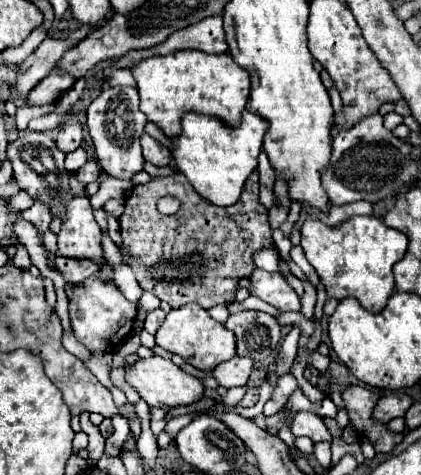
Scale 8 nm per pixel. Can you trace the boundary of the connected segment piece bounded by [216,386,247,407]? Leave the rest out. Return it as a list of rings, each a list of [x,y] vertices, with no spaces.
[[[246,386],[232,387],[228,389],[228,392],[225,395],[220,396],[218,399],[216,399],[216,402],[229,407],[236,406],[238,402],[243,398],[246,391]]]

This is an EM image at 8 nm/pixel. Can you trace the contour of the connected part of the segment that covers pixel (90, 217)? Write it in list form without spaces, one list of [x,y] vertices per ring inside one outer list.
[[[76,196],[68,204],[68,220],[58,234],[58,254],[78,260],[90,258],[98,266],[106,264],[102,254],[102,232],[86,196]]]

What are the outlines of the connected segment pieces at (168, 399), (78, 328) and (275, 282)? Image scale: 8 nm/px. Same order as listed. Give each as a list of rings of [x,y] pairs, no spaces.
[[[150,356],[146,360],[138,360],[134,364],[126,364],[126,380],[128,384],[140,394],[140,398],[150,406],[158,408],[174,408],[174,406],[188,406],[196,400],[202,398],[204,386],[198,378],[182,372],[172,360],[160,358],[160,356]]]
[[[88,278],[84,284],[66,284],[70,300],[70,322],[76,338],[90,352],[106,352],[120,346],[132,332],[136,318],[136,304],[128,302],[112,280]]]
[[[254,270],[250,274],[250,288],[248,292],[270,306],[282,310],[282,312],[298,312],[300,310],[300,298],[292,290],[292,286],[280,276],[280,272],[266,272],[266,270]]]

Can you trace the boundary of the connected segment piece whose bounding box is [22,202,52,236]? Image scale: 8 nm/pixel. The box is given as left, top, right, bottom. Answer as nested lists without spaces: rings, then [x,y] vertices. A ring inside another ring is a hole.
[[[34,202],[28,210],[22,212],[22,218],[26,218],[30,224],[34,224],[34,228],[38,230],[40,236],[48,230],[50,220],[52,220],[52,216],[48,214],[48,208],[42,202]]]

